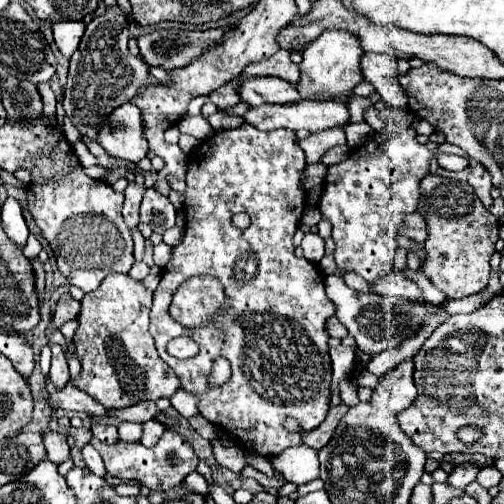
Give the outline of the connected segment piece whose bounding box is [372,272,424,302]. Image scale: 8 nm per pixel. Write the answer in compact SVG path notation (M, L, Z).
M392 272L392 276L386 276L386 280L374 282L372 290L384 296L400 296L400 298L408 298L414 302L424 302L418 284L400 272Z

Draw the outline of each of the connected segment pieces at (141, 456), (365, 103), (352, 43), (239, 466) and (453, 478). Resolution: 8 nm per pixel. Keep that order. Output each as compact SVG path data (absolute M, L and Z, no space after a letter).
M166 430L160 442L152 448L146 448L140 442L122 442L122 440L118 440L116 444L104 444L98 438L92 438L92 446L100 452L106 472L110 472L120 480L138 480L148 490L154 492L168 492L170 488L180 486L184 478L198 466L198 456L194 454L192 446L176 430Z
M352 96L348 102L350 114L352 114L352 122L362 122L364 120L364 110L372 104L370 98L362 98L362 96Z
M326 30L314 44L310 44L302 56L304 60L300 62L300 82L296 84L296 90L302 94L306 100L334 100L340 96L352 96L352 90L362 82L362 72L360 72L360 58L362 58L362 48L358 48L358 40L350 36L350 32L334 32Z
M212 440L212 448L214 448L214 456L218 460L220 466L230 468L232 472L242 472L246 462L244 462L244 450L238 448L224 448L220 440Z
M460 464L450 472L446 484L454 488L466 488L470 482L474 482L476 474L478 474L478 468L474 464Z

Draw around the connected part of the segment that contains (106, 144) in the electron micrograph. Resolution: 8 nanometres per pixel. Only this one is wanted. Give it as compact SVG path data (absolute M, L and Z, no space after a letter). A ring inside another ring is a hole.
M122 104L110 112L100 130L98 144L116 158L138 162L146 158L148 142L142 132L142 116L134 104Z

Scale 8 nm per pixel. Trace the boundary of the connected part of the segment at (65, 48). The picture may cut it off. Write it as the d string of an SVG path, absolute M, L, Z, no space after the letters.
M62 22L62 24L54 24L54 42L56 48L62 52L64 58L70 60L70 56L76 52L80 38L84 34L84 24L82 22Z

